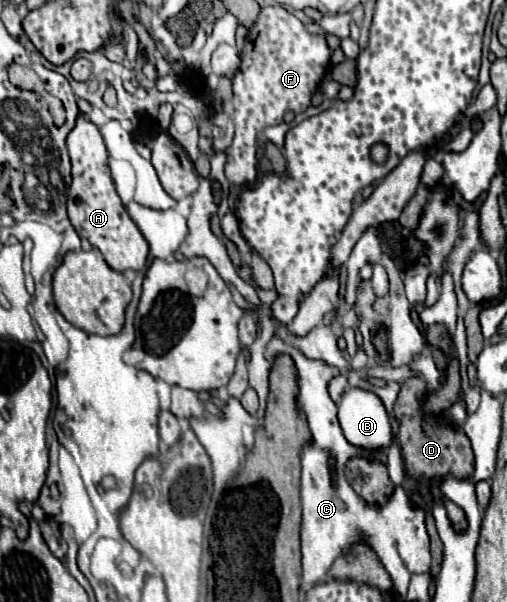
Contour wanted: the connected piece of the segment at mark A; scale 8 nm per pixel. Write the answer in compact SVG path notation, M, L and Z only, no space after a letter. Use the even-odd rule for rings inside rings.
M79 116L75 128L67 136L67 148L72 165L67 212L73 228L103 254L105 262L113 270L143 270L147 264L149 244L145 242L135 222L129 218L119 194L115 192L107 164L107 150L99 128L85 116Z

